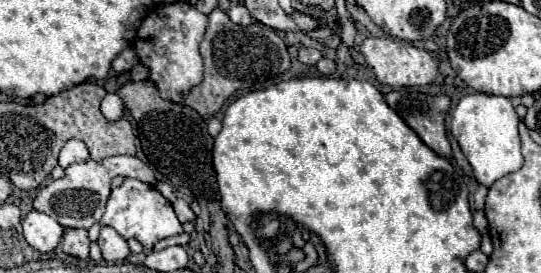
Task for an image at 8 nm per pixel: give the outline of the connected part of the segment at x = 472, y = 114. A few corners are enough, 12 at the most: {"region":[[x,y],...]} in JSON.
{"region":[[459,100],[451,132],[479,184],[523,166],[511,100]]}

